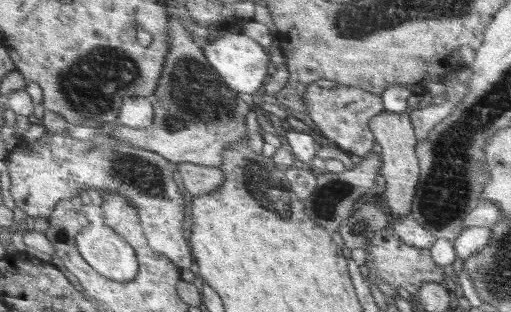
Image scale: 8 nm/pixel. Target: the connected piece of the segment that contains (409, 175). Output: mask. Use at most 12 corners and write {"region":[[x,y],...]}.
{"region":[[402,113],[369,119],[382,148],[384,197],[394,219],[411,214],[419,183],[416,135]]}

